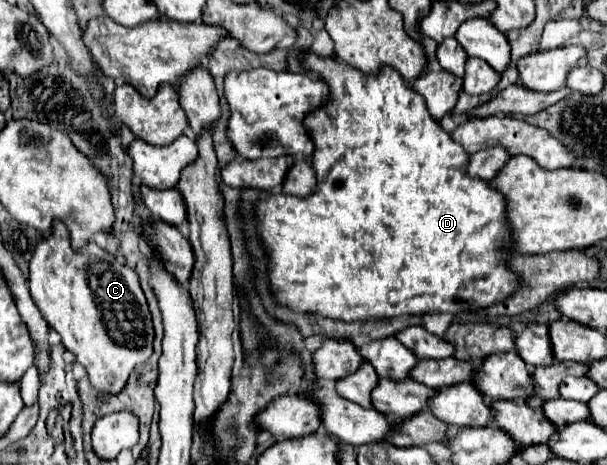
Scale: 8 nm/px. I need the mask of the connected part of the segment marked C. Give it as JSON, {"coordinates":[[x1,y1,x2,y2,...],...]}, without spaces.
{"coordinates":[[55,222,51,236,39,242,39,246,35,248,29,262,29,288,47,324,61,334,63,346,75,354,79,364,87,368,89,380,95,390,105,394,119,394,119,390,123,390,123,386,127,384,133,368,149,360,149,356,153,354,155,332,137,274,131,268,117,264,113,254,101,250,95,242,91,242,81,254,75,254,71,250,71,236,67,234,63,222]]}

